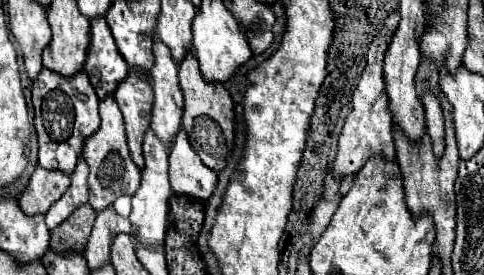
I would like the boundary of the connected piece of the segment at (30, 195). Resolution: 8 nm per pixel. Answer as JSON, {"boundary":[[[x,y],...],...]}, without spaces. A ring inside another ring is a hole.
{"boundary":[[[37,166],[19,200],[19,206],[27,216],[45,214],[67,192],[69,186],[69,176],[61,176],[61,172],[45,172]]]}

